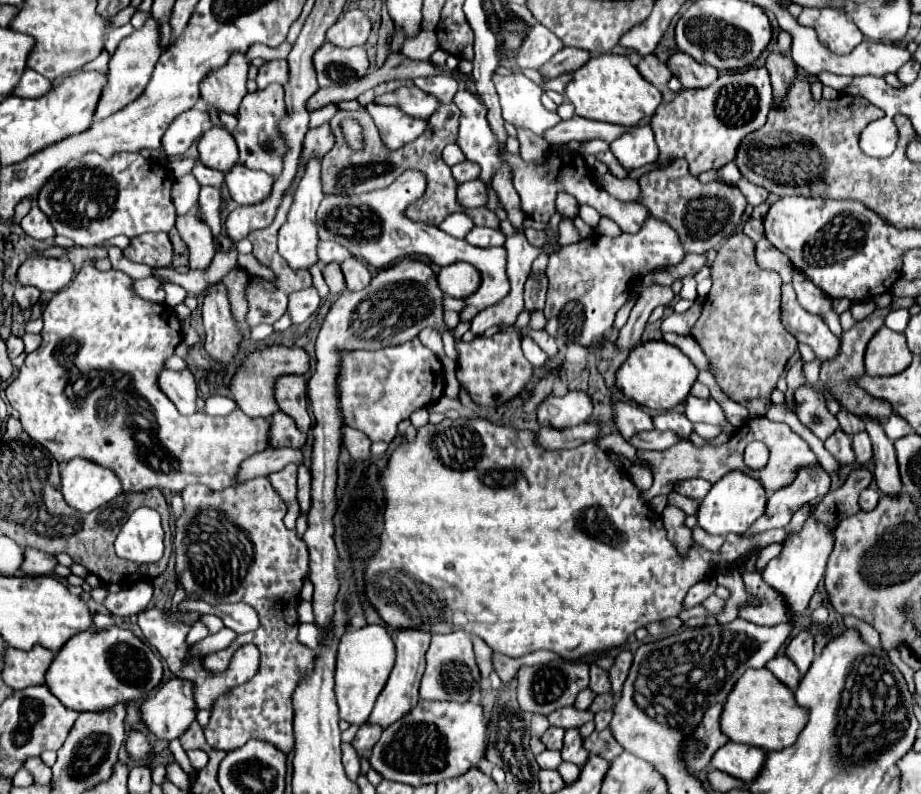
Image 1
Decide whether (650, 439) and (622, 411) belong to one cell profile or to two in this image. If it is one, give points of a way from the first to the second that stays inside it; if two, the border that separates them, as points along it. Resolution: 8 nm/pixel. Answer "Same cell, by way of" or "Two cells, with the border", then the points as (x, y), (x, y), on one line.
Two cells, with the border (628, 441), (631, 439), (631, 436), (633, 436), (633, 434), (638, 434), (639, 432), (645, 430), (654, 429)

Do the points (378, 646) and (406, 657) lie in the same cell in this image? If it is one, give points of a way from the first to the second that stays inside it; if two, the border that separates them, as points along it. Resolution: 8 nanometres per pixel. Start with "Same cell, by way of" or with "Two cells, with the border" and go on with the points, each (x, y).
Two cells, with the border (367, 723), (375, 707), (375, 702), (385, 689), (387, 680), (395, 665), (396, 648), (392, 639), (392, 632)

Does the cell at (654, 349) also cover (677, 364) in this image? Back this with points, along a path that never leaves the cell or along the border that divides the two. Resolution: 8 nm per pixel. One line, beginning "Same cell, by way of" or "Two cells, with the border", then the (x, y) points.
Same cell, by way of (676, 361)

